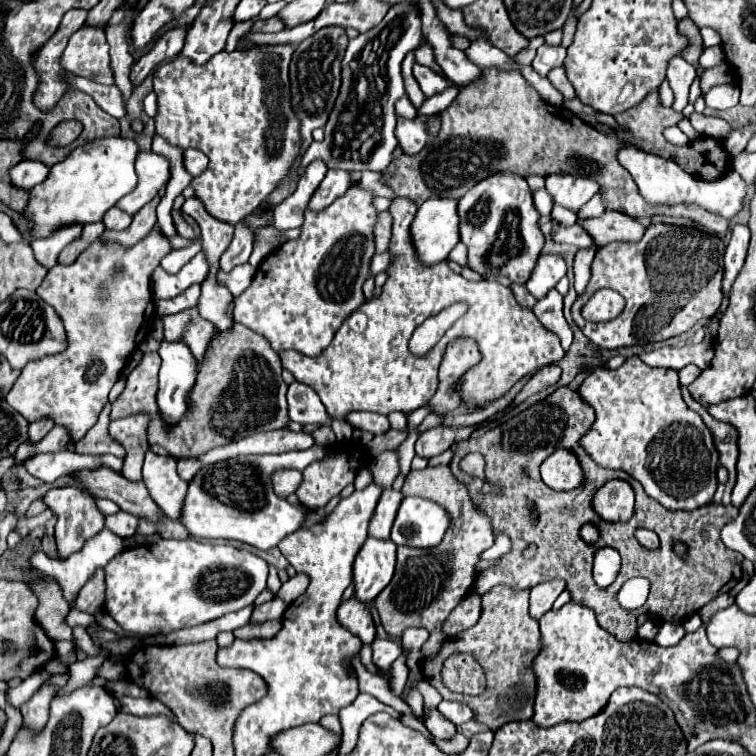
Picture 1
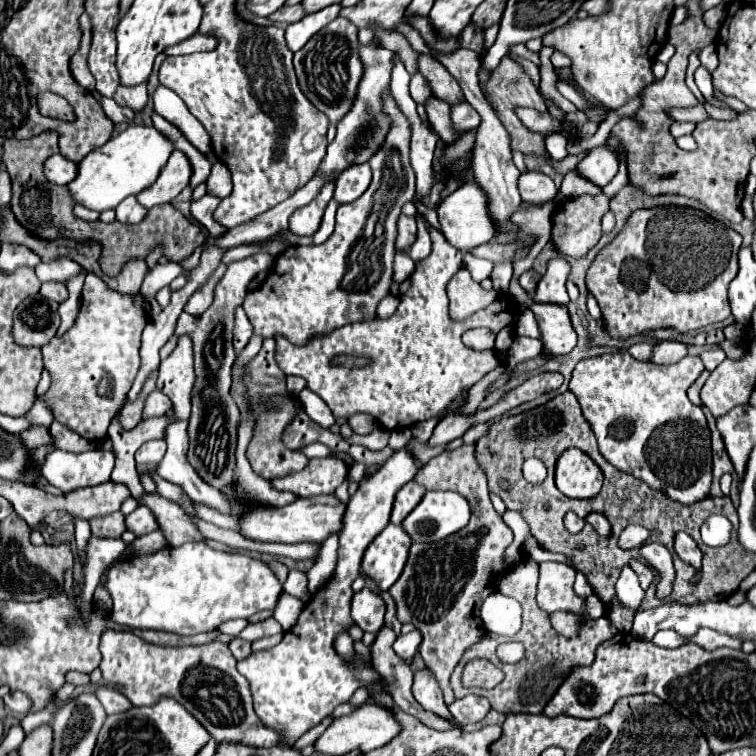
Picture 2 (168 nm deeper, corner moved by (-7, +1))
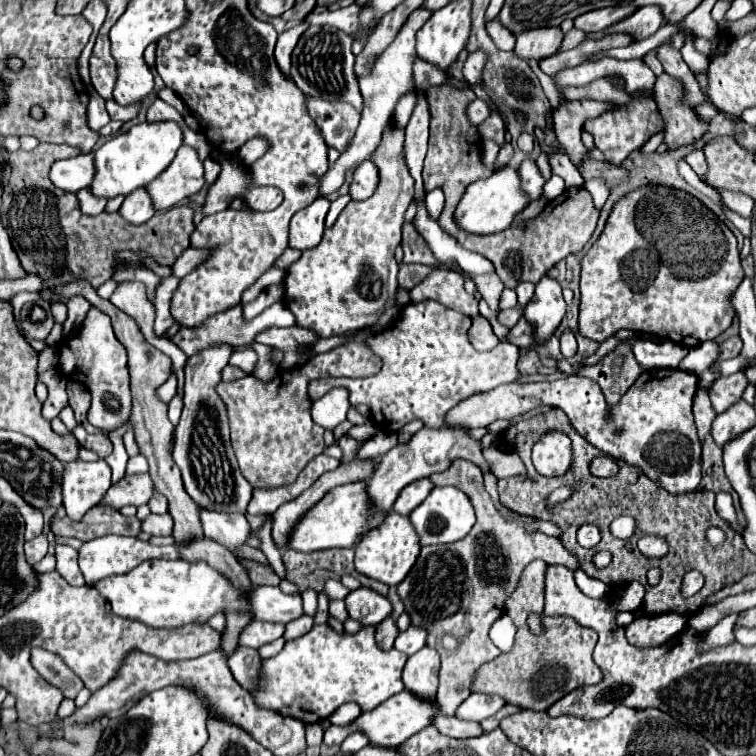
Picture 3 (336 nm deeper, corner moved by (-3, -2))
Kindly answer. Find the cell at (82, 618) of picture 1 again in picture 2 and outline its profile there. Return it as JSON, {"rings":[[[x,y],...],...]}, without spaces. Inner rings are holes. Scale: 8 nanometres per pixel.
{"rings":[[[108,630],[100,642],[104,686],[124,694],[132,706],[152,706],[160,696],[176,698],[216,742],[244,742],[248,746],[280,746],[282,734],[260,722],[252,708],[250,686],[236,670],[236,658],[228,644],[210,642],[208,646],[184,646],[184,650],[164,650],[152,646],[134,634]]]}

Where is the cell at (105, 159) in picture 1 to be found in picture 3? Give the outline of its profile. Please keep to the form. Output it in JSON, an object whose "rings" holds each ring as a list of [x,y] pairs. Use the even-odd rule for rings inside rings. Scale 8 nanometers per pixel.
{"rings":[[[174,121],[140,123],[126,133],[112,137],[98,151],[94,151],[96,177],[90,185],[92,195],[100,199],[112,199],[118,195],[128,195],[140,187],[146,187],[172,163],[180,145],[182,145],[182,129]]]}

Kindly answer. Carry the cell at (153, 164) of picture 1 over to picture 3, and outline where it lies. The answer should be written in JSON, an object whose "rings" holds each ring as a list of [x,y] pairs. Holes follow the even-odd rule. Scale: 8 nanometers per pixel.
{"rings":[[[182,145],[176,161],[146,187],[156,211],[166,211],[204,187],[204,167],[192,147]]]}

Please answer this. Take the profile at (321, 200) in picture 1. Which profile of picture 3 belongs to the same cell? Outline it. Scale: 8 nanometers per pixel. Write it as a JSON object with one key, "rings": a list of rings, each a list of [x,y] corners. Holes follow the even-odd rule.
{"rings":[[[364,161],[354,171],[354,179],[350,183],[350,197],[354,201],[366,199],[374,193],[376,185],[378,185],[378,169],[372,161]]]}

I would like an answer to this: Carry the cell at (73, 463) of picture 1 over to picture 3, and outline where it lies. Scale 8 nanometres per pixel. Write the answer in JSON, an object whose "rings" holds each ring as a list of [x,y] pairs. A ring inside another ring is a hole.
{"rings":[[[104,459],[98,461],[68,461],[64,463],[62,499],[72,521],[80,521],[88,509],[98,505],[110,487],[110,467]]]}

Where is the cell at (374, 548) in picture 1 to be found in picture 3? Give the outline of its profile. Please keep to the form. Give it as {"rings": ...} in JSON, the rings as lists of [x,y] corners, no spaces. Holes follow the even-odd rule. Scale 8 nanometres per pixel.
{"rings":[[[390,511],[386,515],[384,523],[370,529],[364,535],[364,539],[356,545],[354,563],[356,563],[356,571],[370,577],[370,579],[382,581],[386,585],[398,585],[408,575],[408,571],[412,569],[418,553],[420,553],[420,543],[418,543],[416,533],[412,531],[410,519]]]}

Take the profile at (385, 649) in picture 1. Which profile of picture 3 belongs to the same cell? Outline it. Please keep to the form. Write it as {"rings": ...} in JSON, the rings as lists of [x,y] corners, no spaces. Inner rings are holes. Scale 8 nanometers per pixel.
{"rings":[[[408,627],[404,633],[396,637],[394,649],[398,649],[404,655],[414,655],[418,649],[426,645],[426,631],[422,627]]]}

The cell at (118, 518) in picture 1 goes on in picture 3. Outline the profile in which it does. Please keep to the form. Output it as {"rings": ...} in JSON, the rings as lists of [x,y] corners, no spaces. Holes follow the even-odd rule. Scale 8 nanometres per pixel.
{"rings":[[[150,513],[142,521],[142,531],[148,535],[172,535],[172,525],[174,525],[174,521],[168,513],[164,513],[164,515]]]}

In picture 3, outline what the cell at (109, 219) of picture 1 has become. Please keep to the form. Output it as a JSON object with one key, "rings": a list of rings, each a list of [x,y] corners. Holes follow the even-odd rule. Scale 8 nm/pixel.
{"rings":[[[136,189],[134,193],[126,195],[126,199],[120,207],[120,215],[132,225],[140,225],[140,223],[148,221],[154,215],[154,207],[152,207],[152,201],[150,201],[146,189]]]}

